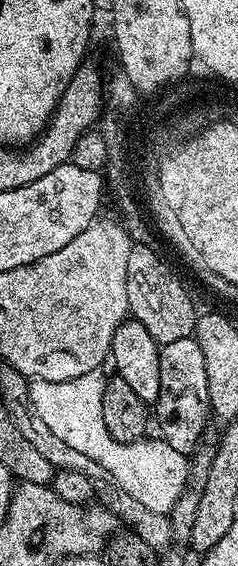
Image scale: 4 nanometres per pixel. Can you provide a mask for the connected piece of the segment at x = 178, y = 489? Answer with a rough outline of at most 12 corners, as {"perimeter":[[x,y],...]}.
{"perimeter":[[106,376],[32,380],[30,407],[146,510],[186,490],[185,453],[123,444],[102,418]]}

